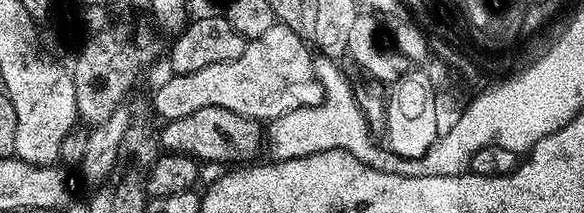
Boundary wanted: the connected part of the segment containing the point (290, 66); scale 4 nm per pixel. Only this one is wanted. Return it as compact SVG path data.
M279 21L273 23L262 36L251 40L242 57L234 61L222 61L218 65L206 65L206 69L198 69L198 73L172 73L169 76L156 91L156 111L164 121L186 117L197 109L207 107L230 109L230 113L257 121L271 121L303 107L316 107L324 99L324 90L314 73L314 55L309 44L305 43L301 35L294 33L294 29Z

